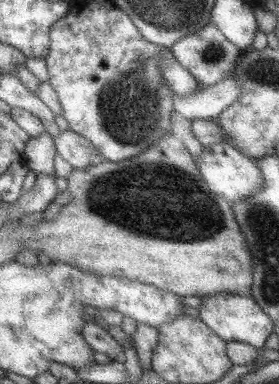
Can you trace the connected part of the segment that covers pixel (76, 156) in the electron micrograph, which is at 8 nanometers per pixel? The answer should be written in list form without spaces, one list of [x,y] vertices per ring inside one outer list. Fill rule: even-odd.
[[[70,130],[60,131],[57,138],[53,139],[53,146],[58,156],[68,162],[73,169],[84,170],[101,160],[87,139]]]

